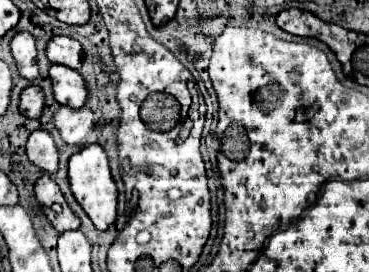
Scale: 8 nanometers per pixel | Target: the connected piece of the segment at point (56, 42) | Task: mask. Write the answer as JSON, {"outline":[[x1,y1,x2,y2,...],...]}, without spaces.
{"outline":[[53,36,45,48,49,62,63,64,73,70,81,68,81,44,69,36]]}

